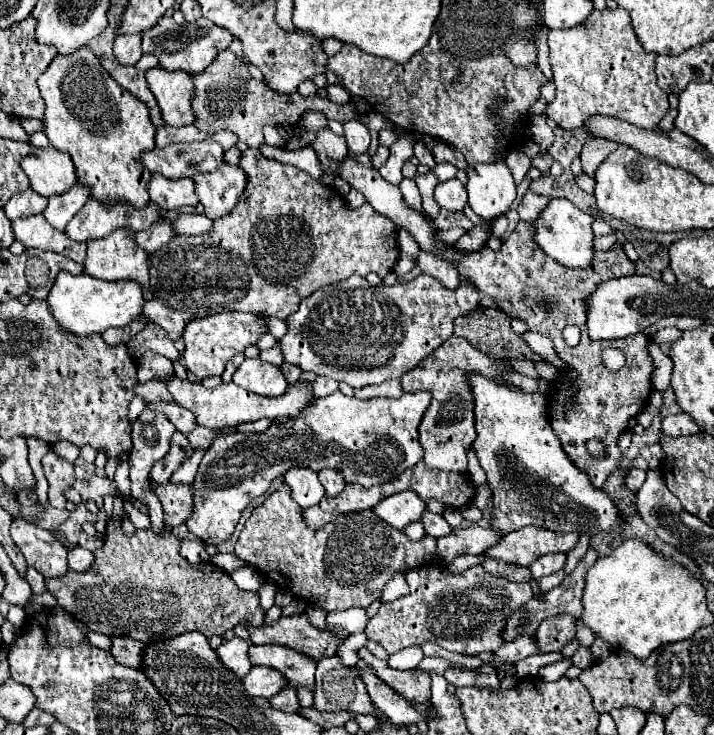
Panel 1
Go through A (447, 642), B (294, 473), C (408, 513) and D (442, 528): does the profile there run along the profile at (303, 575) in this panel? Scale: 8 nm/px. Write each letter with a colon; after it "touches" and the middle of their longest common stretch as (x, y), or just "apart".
A: touches (421, 566)
B: touches (292, 495)
C: touches (386, 521)
D: touches (431, 536)

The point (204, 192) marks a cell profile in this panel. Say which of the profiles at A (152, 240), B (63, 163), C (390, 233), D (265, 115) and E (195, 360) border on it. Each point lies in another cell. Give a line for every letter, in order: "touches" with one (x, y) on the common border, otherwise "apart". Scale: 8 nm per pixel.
A: apart
B: apart
C: touches (240, 195)
D: apart
E: apart

